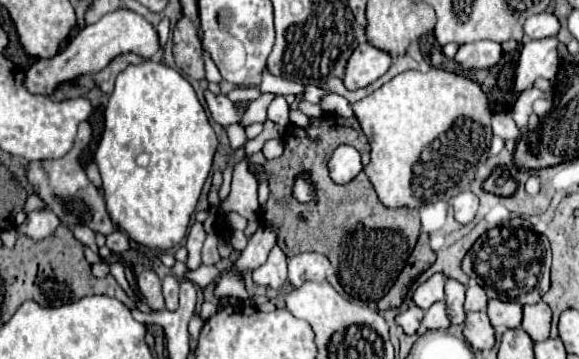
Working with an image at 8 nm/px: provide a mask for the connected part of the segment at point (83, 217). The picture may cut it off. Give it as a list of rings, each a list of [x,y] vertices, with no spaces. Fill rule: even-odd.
[[[81,122],[79,132],[73,142],[73,148],[63,158],[31,162],[29,172],[25,170],[25,174],[27,174],[29,184],[35,188],[37,196],[45,202],[45,206],[61,218],[61,224],[65,224],[67,228],[75,228],[77,224],[85,224],[93,232],[101,232],[107,236],[115,230],[115,226],[105,212],[105,202],[103,202],[101,190],[93,186],[93,182],[87,178],[85,170],[79,162],[79,154],[89,144],[89,138],[91,138],[91,126],[89,126],[89,122]],[[35,172],[37,172],[37,178],[35,178]]]

